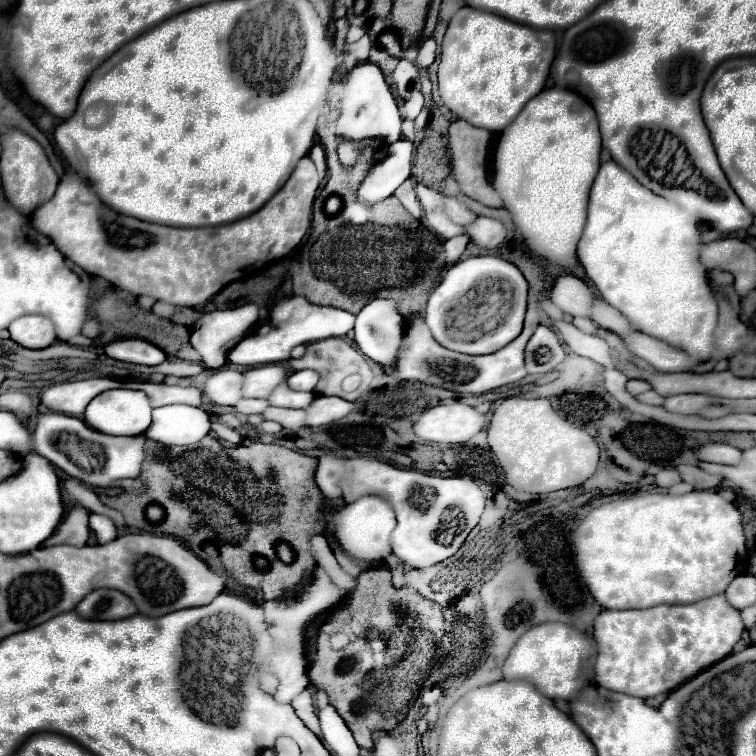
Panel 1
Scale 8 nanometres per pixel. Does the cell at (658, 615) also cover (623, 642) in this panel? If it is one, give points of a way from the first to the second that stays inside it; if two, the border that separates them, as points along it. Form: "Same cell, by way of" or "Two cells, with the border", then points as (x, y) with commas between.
Same cell, by way of (634, 640)

